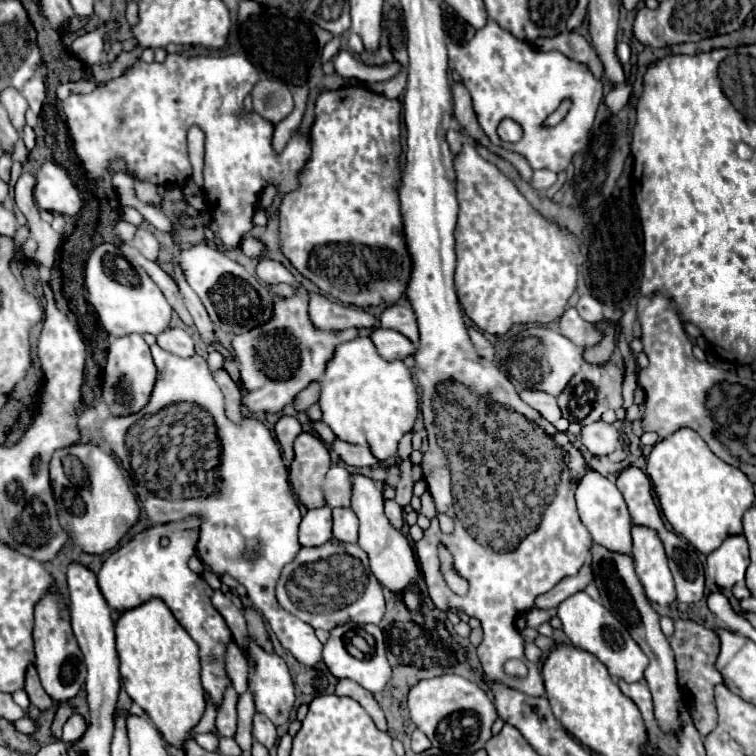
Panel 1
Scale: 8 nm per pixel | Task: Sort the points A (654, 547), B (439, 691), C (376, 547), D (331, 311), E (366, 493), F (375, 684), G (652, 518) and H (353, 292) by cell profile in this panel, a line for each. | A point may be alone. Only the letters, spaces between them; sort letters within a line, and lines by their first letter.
A
B
C E
D
F
G
H

